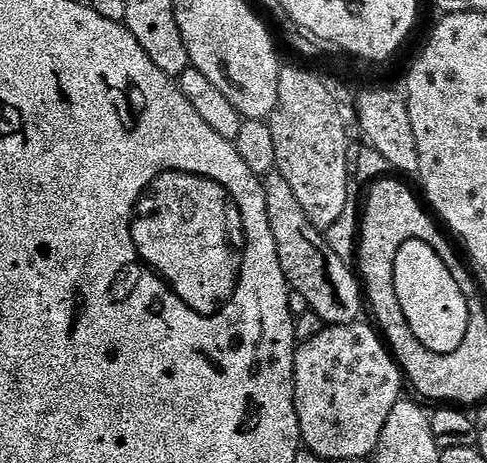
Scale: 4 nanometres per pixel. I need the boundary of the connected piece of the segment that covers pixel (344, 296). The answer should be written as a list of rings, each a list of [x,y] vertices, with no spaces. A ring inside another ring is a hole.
[[[279,171],[264,177],[267,222],[271,226],[271,238],[275,238],[275,250],[279,254],[279,266],[285,281],[294,293],[301,295],[304,307],[319,314],[326,326],[334,324],[356,324],[362,319],[363,291],[354,269],[340,260],[339,254],[331,250],[322,229],[316,228],[303,214],[299,198],[291,191],[287,178]]]

